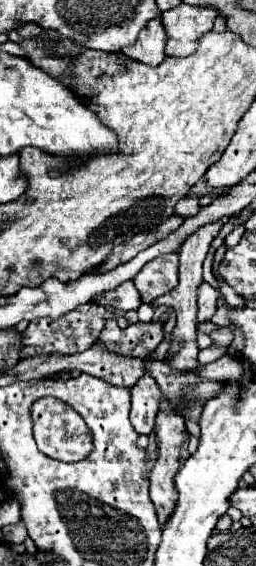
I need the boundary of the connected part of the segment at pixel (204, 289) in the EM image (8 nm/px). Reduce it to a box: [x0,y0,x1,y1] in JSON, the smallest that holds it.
[198,282,218,322]

